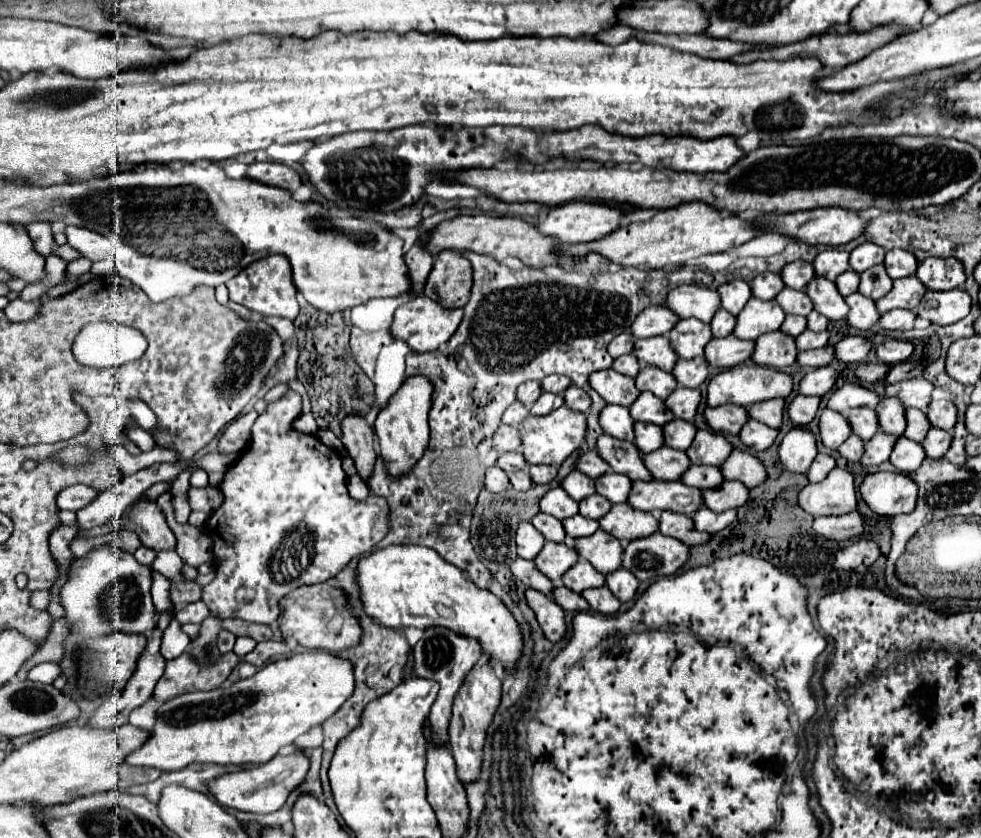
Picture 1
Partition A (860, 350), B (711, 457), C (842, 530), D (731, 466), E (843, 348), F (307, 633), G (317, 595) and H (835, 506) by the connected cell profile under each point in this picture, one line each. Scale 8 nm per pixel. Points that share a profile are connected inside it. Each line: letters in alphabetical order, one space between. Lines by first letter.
A E
B
C
D
F G
H

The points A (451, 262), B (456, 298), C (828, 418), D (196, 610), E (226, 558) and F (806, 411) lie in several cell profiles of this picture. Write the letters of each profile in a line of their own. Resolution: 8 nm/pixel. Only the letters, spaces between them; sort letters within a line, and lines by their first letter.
A B
C
D
E
F

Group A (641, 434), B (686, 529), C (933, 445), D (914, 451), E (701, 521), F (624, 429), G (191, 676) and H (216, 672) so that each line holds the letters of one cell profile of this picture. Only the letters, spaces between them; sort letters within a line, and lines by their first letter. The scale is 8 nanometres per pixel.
A
B
C
D
E
F
G H

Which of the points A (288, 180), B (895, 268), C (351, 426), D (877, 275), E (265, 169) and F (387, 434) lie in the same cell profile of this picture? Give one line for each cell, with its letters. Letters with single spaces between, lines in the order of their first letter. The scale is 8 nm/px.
A E
B
C
D
F

